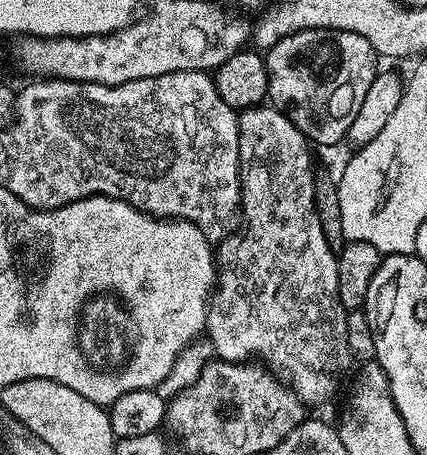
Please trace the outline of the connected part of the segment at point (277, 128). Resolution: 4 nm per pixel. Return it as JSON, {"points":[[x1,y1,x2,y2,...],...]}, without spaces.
{"points":[[272,105,244,108,238,114,237,124,239,125,239,161,241,162,241,211,243,212,245,236,242,239,226,237,220,240,216,248,217,282,209,301,209,310,205,312,204,334,209,335,210,341,213,342,211,347,216,358,226,359,229,363,243,363,252,360,252,355,258,355,261,358,258,360,264,361,270,368,279,372,280,378,301,399,302,404,325,403,336,393,337,386,340,385,341,378,345,375,345,370,348,369,349,363,351,364,351,356,347,345,347,321,345,320,347,309,341,304,339,297,337,255,328,247,323,230,320,229,319,217,316,215,315,170,313,171,313,159,309,156,311,143,283,111,278,111]]}

